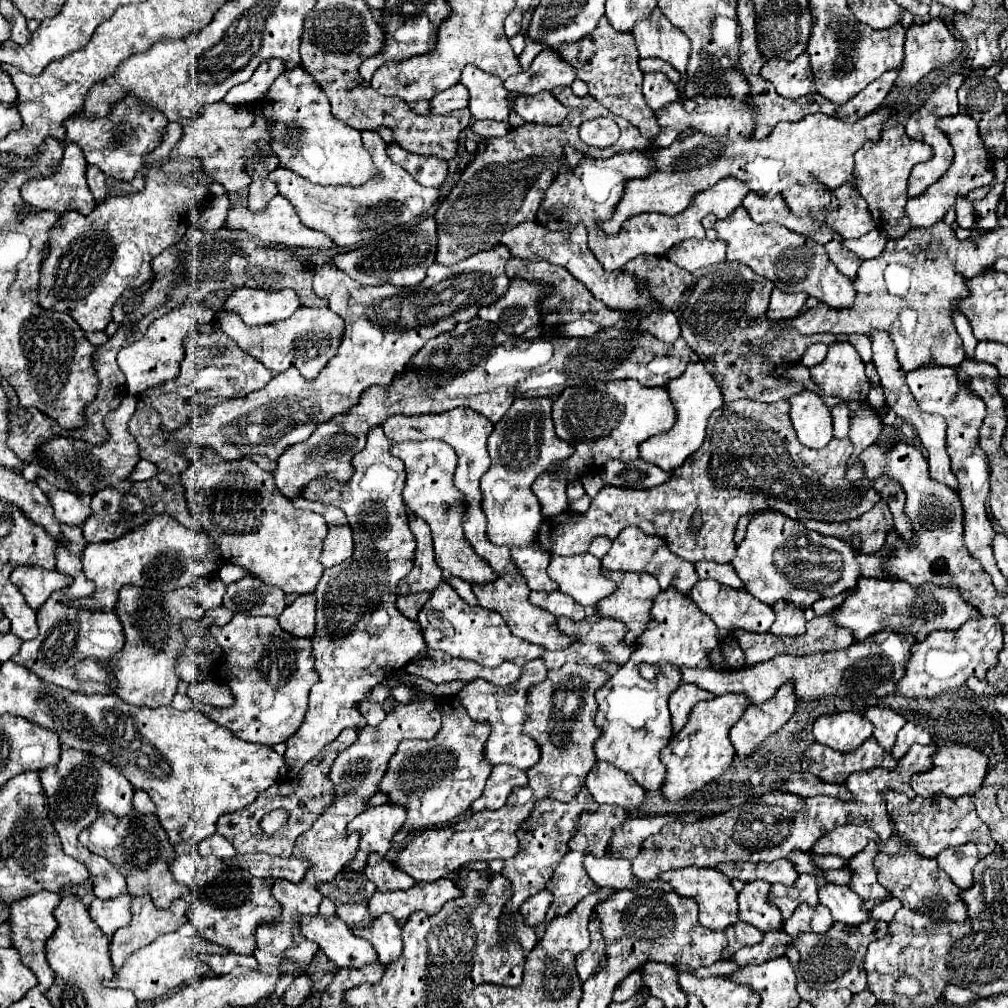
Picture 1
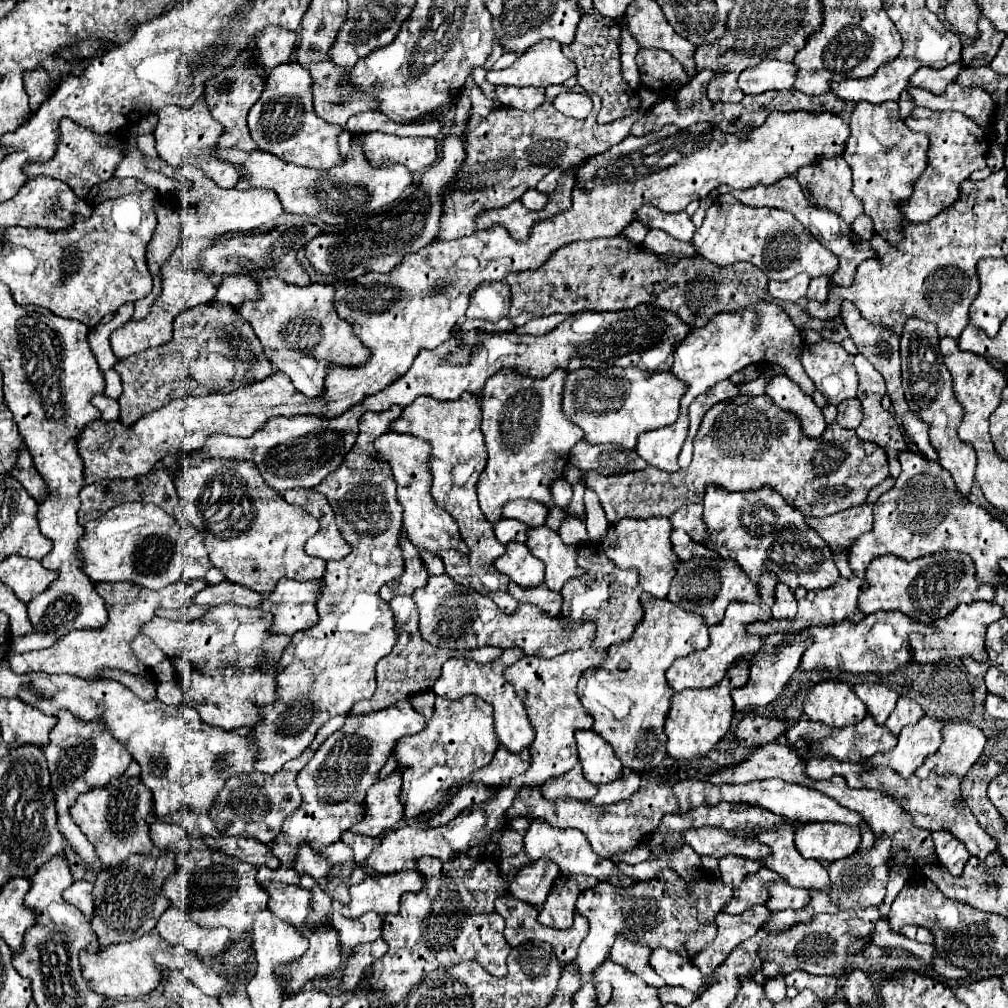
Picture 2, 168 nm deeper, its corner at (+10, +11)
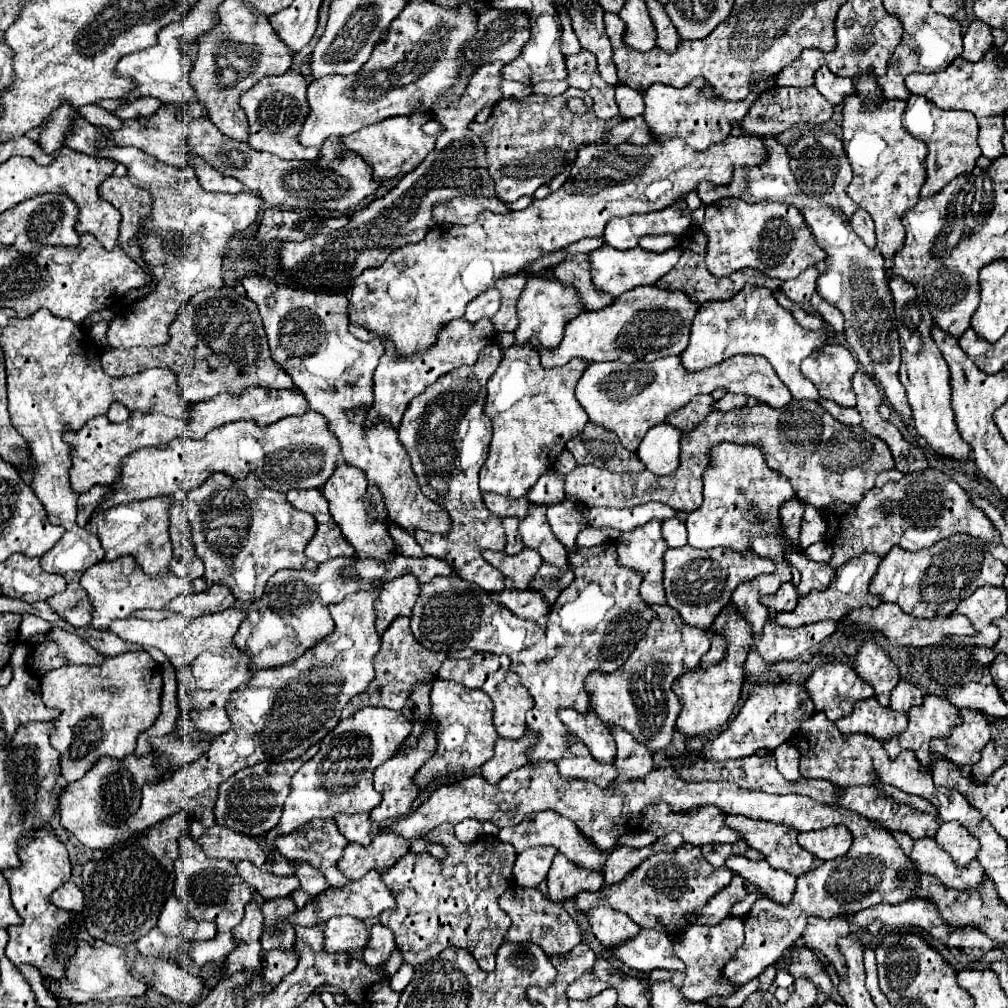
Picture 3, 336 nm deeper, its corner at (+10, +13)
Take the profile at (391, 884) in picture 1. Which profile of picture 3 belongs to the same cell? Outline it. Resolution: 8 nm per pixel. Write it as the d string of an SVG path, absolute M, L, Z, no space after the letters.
M361 814L361 816L337 816L337 828L339 832L355 844L367 846L373 842L373 838L379 834L379 826L377 824L369 824L369 816Z

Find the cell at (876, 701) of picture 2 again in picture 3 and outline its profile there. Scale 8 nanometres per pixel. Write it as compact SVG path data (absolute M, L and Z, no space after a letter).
M867 642L861 648L861 652L855 656L853 668L863 682L873 686L877 702L883 708L887 708L891 690L899 682L899 672L895 668L895 664L891 662L891 658L885 652L881 652L875 642Z

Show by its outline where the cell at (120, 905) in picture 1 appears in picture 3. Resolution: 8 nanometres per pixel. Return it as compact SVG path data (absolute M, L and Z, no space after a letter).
M69 880L51 894L51 902L57 908L71 910L71 912L81 912L83 910L83 892L75 882Z

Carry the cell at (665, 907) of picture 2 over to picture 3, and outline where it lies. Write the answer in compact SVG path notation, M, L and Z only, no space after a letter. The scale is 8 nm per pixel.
M685 844L681 852L659 852L653 854L629 880L623 880L621 884L603 886L599 892L579 892L575 896L577 912L583 914L589 908L597 906L609 906L617 912L627 914L635 924L641 928L653 928L657 932L663 932L671 936L671 940L679 940L689 924L687 916L695 914L701 916L701 908L717 894L721 888L729 884L733 878L733 872L729 868L713 868L703 856L701 848L693 844Z

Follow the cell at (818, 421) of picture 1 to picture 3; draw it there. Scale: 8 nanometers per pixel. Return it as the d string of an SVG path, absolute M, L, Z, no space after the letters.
M667 356L655 362L639 360L633 364L593 362L589 368L585 368L581 380L577 382L575 396L589 414L591 424L615 432L623 446L635 452L651 426L665 422L671 412L685 408L693 396L711 394L717 388L749 394L751 398L761 400L773 408L781 408L783 404L791 402L789 388L779 380L773 366L761 356L733 356L725 360L725 364L701 372L685 372L677 356Z

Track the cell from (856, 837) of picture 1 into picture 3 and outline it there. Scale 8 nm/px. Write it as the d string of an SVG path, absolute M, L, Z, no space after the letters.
M827 826L823 830L801 832L799 846L821 860L833 860L843 856L853 842L853 834L845 826Z

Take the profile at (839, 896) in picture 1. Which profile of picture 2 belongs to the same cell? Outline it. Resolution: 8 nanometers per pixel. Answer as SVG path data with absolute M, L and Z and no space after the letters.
M781 824L777 828L761 828L757 838L761 844L769 846L771 854L765 858L763 866L775 870L783 880L797 888L815 888L829 890L827 868L819 860L803 858L793 844L795 830L789 824Z

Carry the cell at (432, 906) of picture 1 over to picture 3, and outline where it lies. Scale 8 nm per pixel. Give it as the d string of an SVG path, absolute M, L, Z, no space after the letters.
M373 870L373 872L365 874L361 880L349 882L347 888L327 888L317 900L313 900L313 904L307 904L303 910L297 910L293 914L293 918L289 918L289 922L293 926L313 926L313 924L325 922L333 916L355 916L355 918L367 920L367 918L377 918L383 910L395 908L396 901L393 900L393 894L383 884L381 874L377 870Z

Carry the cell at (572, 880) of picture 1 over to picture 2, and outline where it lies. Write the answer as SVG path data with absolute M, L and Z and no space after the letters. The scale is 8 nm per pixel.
M625 770L625 774L617 782L599 785L598 792L591 802L599 806L621 802L631 798L631 794L639 790L639 786L641 786L641 774L637 774L635 770Z

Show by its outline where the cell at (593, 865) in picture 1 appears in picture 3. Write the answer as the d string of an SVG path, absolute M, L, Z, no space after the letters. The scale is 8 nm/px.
M537 812L533 816L527 816L521 824L517 824L513 828L501 828L499 830L499 840L513 844L517 854L527 850L527 848L535 848L535 846L553 846L567 860L573 860L579 868L585 868L585 870L591 870L591 872L603 872L603 866L607 862L607 854L599 852L595 848L593 840L589 840L585 834L581 834L579 828L569 818L565 818L557 812Z

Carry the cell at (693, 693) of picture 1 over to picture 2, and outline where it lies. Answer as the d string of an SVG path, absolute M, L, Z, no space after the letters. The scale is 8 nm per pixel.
M765 574L765 578L761 578L761 602L759 604L731 602L729 610L725 610L725 618L717 626L709 628L711 646L707 650L693 652L693 654L673 662L671 670L667 672L667 682L673 688L673 692L681 692L687 688L711 688L715 682L719 682L725 676L725 670L731 662L735 662L739 656L753 654L761 648L761 636L749 634L745 630L745 624L771 618L771 604L775 598L775 586L777 586L777 578L773 578L773 574Z

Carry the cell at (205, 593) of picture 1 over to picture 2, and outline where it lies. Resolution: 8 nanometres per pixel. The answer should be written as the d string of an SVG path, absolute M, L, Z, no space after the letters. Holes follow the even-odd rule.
M179 580L175 584L169 584L161 590L147 590L141 586L131 586L125 582L101 582L95 584L95 590L103 594L103 600L107 604L109 620L103 628L97 630L71 630L69 634L61 636L53 646L37 652L9 652L9 668L13 674L29 674L29 672L47 672L47 674L71 674L87 680L97 680L97 670L103 668L119 668L131 674L141 674L147 668L135 658L131 652L131 640L139 634L143 622L149 622L149 618L155 616L157 608L185 608L191 604L191 598L201 592L207 584L203 580ZM131 588L137 588L137 594L131 602L125 602L127 592Z

